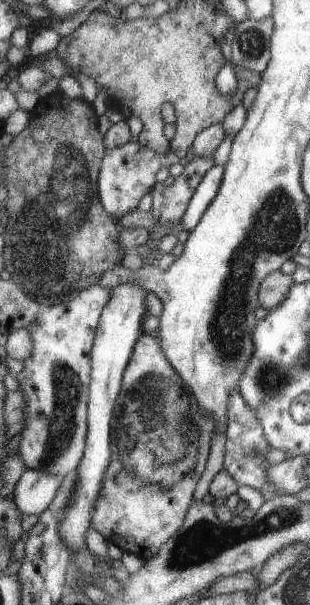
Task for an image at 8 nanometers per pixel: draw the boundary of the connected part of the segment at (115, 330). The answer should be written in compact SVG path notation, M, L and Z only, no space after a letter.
M126 281L122 285L112 287L109 301L101 313L100 327L97 328L96 343L92 353L91 384L89 393L89 433L86 440L85 457L82 465L78 467L78 487L74 493L74 499L70 507L66 509L64 521L60 523L66 545L70 545L72 554L82 551L86 546L88 529L93 525L93 514L97 511L97 499L101 495L105 474L112 463L113 450L110 446L110 421L116 407L116 399L124 383L124 373L128 365L136 341L140 339L142 321L146 312L146 295L150 291L142 289L142 285L136 285L134 281Z

